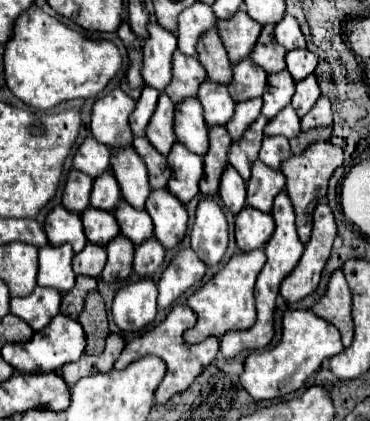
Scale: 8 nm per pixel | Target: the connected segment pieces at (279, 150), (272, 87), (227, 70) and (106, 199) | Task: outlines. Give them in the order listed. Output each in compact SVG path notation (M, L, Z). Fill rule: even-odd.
M271 136L271 138L263 140L261 152L259 152L259 160L263 164L279 170L287 158L291 158L291 148L289 148L289 140L285 136Z
M287 70L269 74L267 88L263 92L263 110L261 110L263 116L273 120L291 102L293 94L295 94L295 82Z
M217 28L207 32L199 44L199 62L207 70L207 78L215 84L229 84L231 82L231 62L227 52L217 36Z
M105 172L105 176L99 176L97 180L93 180L93 192L91 192L93 208L115 212L119 202L121 202L121 188L117 180L113 180L111 172Z

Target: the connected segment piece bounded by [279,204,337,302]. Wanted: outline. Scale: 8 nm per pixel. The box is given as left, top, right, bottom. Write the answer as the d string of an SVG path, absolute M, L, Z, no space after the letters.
M319 204L313 214L311 240L305 244L305 252L295 272L285 278L279 290L287 302L299 302L315 292L315 288L319 286L321 272L329 260L335 236L337 224L333 220L333 212L327 204Z

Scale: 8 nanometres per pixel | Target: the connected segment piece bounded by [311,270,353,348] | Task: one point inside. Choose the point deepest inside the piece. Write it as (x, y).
(335, 307)

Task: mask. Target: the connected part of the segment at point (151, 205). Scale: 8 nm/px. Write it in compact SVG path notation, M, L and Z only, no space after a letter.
M161 190L161 192L151 192L145 210L153 220L155 238L161 240L161 246L165 250L175 248L187 232L185 206L173 194L169 194L167 190Z

